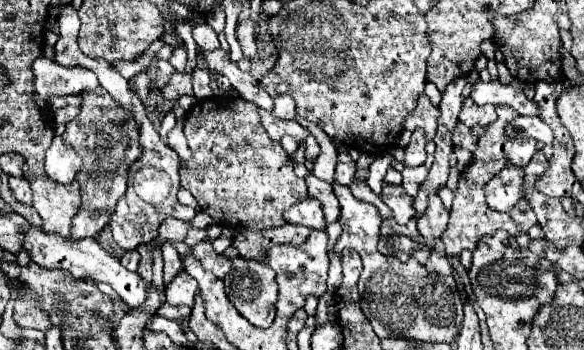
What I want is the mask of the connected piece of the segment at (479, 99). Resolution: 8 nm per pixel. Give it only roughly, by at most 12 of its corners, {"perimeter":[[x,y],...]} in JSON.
{"perimeter":[[498,79],[476,81],[472,99],[478,105],[510,105],[518,115],[540,115],[534,99]]}

